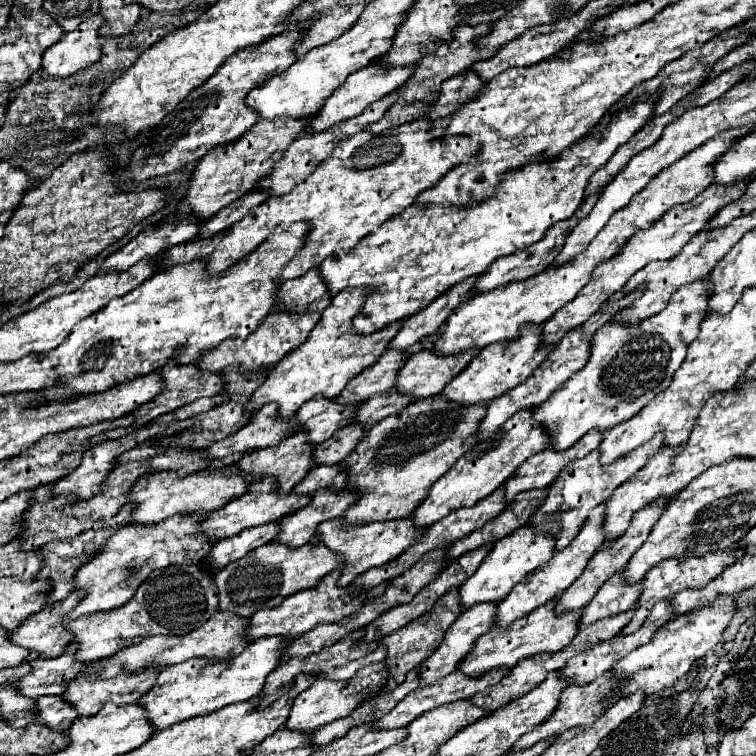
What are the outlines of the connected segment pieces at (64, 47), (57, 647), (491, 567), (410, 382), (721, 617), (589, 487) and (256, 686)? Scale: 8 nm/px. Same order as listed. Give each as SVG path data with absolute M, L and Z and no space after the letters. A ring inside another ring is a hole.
M97 14L79 24L75 32L67 32L57 44L45 50L43 70L53 78L67 78L101 60L101 24L103 16Z
M75 590L65 600L49 604L49 608L43 608L41 612L29 616L17 630L13 630L11 642L29 648L31 656L55 658L63 654L71 642L69 632L65 632L67 620L63 614L75 608L77 600L81 600L81 592Z
M521 526L517 532L497 540L495 548L487 554L487 558L481 562L479 570L461 586L461 604L465 608L471 608L479 602L501 602L515 584L519 584L527 574L531 574L535 568L551 560L553 556L553 540L549 536L543 536L543 532L529 532L529 528Z
M433 350L417 352L401 368L395 388L413 398L435 396L469 360L473 360L473 356L477 356L477 352L465 352L465 356L441 356Z
M721 596L713 604L705 608L695 608L695 612L687 612L685 616L677 616L669 624L665 624L661 630L655 632L655 638L621 658L615 666L615 672L625 672L629 678L621 684L619 694L629 696L637 690L643 690L645 694L655 694L663 688L673 686L679 678L683 678L693 662L701 656L705 656L715 644L719 644L721 634L731 624L733 616L737 612L737 600L733 596Z
M653 436L653 440L649 440L649 444L643 444L641 448L637 448L637 452L631 452L631 456L625 456L625 460L615 460L613 464L609 464L609 468L605 468L599 462L599 452L597 450L589 452L583 458L573 460L567 468L561 470L561 474L549 486L549 496L545 498L543 506L539 506L537 512L533 514L529 526L555 534L557 536L555 552L561 552L563 548L567 548L573 542L573 536L577 536L577 528L581 528L581 524L585 524L585 520L589 518L589 512L595 506L599 506L601 502L605 502L613 494L613 490L617 486L621 486L629 476L633 476L639 468L643 468L645 462L661 446L663 446L661 436ZM561 522L563 522L563 528L561 528Z
M265 636L251 642L239 656L233 660L209 660L209 658L191 658L183 664L167 666L157 684L147 692L139 704L149 712L149 718L157 730L163 730L181 720L195 716L205 716L219 708L225 708L235 702L245 702L257 698L265 686L265 678L273 668L277 668L283 650L291 640L281 640L281 636Z

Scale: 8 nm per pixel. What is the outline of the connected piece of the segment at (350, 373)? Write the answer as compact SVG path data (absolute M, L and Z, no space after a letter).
M361 288L345 290L333 296L331 306L323 310L323 318L311 330L307 342L295 348L291 354L287 354L281 362L277 362L271 368L271 374L255 390L255 394L251 396L245 408L253 410L269 402L279 402L281 418L291 418L295 416L297 408L301 408L301 404L305 404L317 394L325 394L327 398L337 398L353 376L359 376L365 368L371 368L387 352L389 340L393 340L397 328L401 328L401 322L393 322L369 336L359 336L357 332L353 332L351 320L353 316L357 316L357 312L361 312L361 304L365 304L365 290Z

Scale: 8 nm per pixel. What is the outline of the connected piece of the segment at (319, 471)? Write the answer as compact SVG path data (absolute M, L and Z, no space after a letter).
M331 464L331 466L315 466L313 472L305 476L301 484L295 486L293 492L297 494L315 494L319 488L331 488L331 490L345 490L345 480L347 472L341 468L341 464Z

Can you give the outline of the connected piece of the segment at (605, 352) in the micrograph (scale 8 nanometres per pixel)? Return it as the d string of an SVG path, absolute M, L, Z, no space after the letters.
M705 278L699 282L691 282L681 286L677 292L673 292L667 308L651 318L641 320L639 324L623 324L623 322L609 322L601 330L595 332L593 346L591 346L591 358L587 366L579 372L575 372L545 404L535 408L533 416L539 424L547 428L551 434L551 446L555 450L567 450L571 448L583 434L587 434L593 428L609 430L629 418L633 418L643 406L647 406L659 392L663 392L675 374L675 370L681 366L687 354L687 346L695 340L699 334L699 324L705 318L705 292L709 292L709 284L705 284Z

